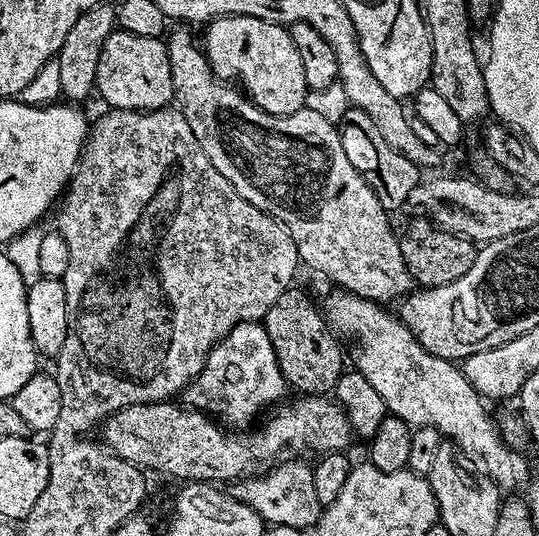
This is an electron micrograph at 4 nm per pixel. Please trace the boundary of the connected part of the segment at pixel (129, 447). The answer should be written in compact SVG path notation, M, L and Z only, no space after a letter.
M300 395L295 399L297 401L293 405L281 404L275 410L277 413L257 433L248 433L252 431L229 432L223 424L217 423L209 414L201 413L200 410L183 403L172 405L176 403L171 400L151 401L148 405L131 405L125 409L119 409L103 422L104 437L102 436L102 441L108 452L113 453L115 457L120 457L132 465L138 465L144 471L157 469L158 472L169 473L172 477L181 477L179 480L184 483L190 481L207 481L209 483L228 481L227 483L232 483L245 475L255 474L259 470L256 468L260 465L267 466L288 454L303 454L300 453L303 449L309 449L310 452L316 453L315 455L323 455L338 453L349 448L347 445L354 441L354 434L352 424L348 421L348 416L341 405L336 404L335 400L328 395Z

